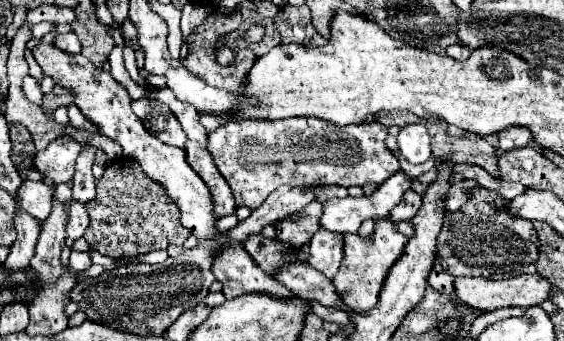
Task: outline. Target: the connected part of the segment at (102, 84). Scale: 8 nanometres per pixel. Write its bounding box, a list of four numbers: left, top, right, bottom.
[33,44,219,242]

